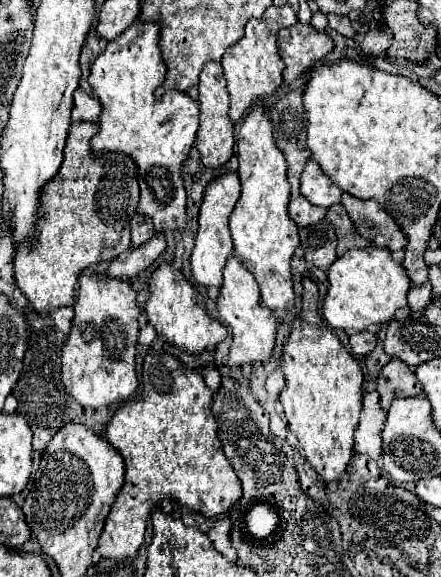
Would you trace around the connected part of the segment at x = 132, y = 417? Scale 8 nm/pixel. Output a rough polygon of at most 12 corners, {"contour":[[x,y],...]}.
{"contour":[[148,353],[106,439],[126,463],[98,551],[134,557],[156,503],[214,519],[242,495],[212,391]]}

